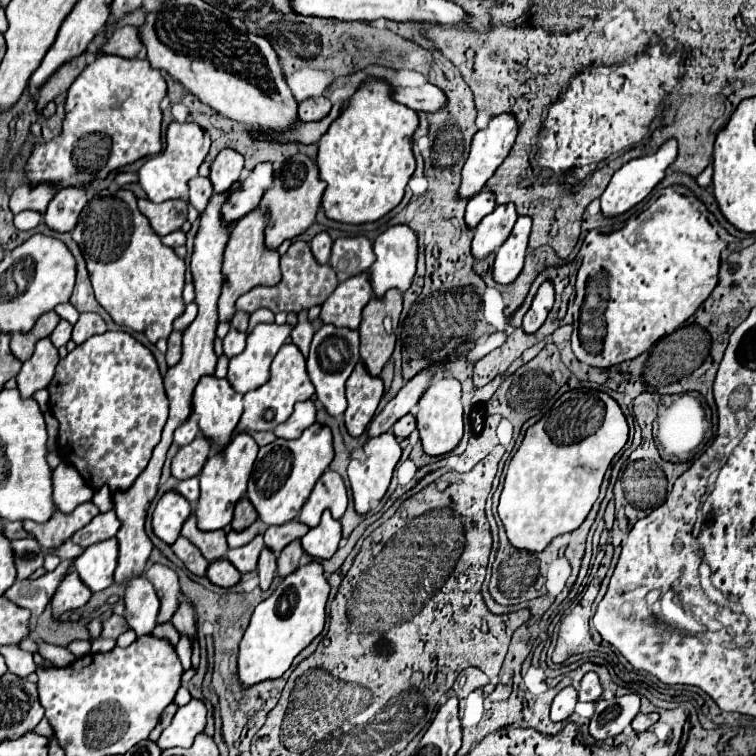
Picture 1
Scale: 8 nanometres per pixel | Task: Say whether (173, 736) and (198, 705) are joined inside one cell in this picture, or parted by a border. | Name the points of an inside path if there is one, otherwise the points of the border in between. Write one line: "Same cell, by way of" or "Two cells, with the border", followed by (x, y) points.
Same cell, by way of (188, 716)

